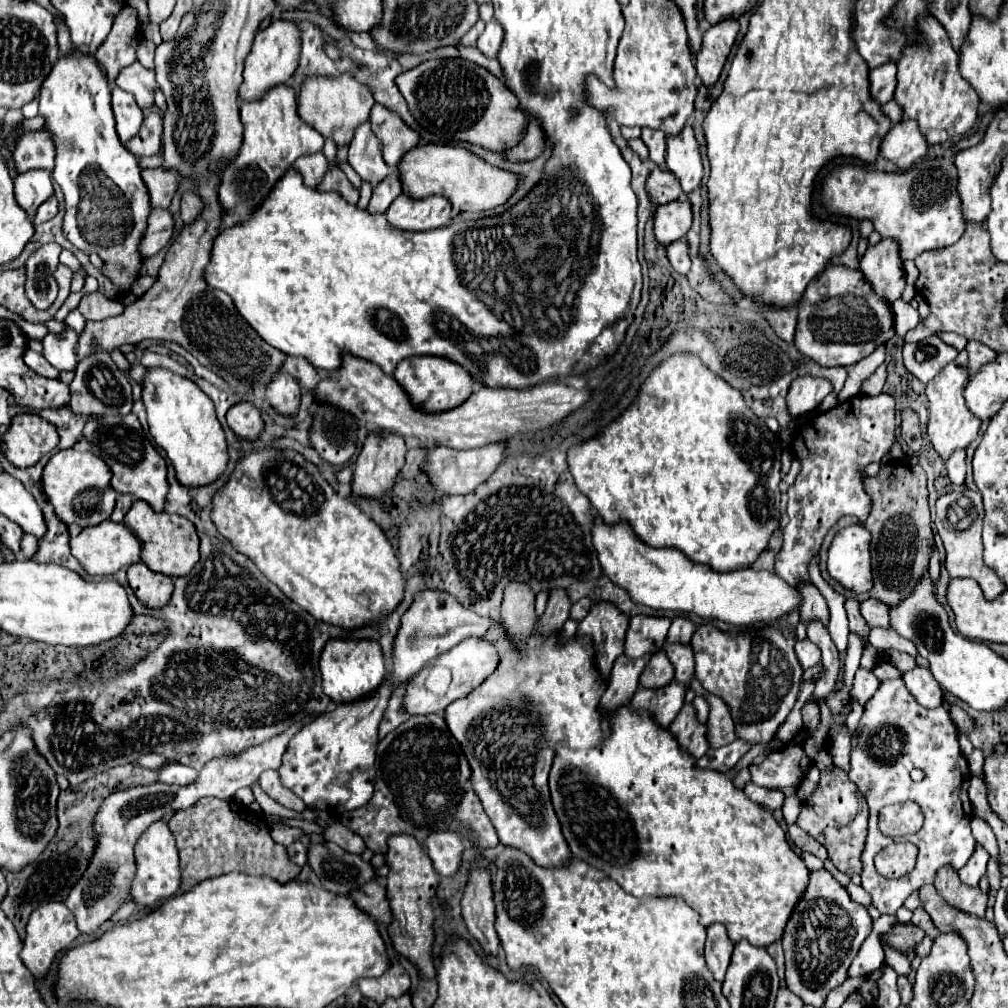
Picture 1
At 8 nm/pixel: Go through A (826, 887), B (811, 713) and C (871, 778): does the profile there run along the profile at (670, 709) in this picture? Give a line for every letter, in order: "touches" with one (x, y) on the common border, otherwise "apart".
A: apart
B: apart
C: apart

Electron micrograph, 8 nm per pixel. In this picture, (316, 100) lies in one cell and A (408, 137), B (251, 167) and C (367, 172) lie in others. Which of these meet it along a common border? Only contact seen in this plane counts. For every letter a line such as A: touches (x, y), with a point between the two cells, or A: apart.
A: touches (370, 111)
B: touches (304, 121)
C: touches (354, 130)

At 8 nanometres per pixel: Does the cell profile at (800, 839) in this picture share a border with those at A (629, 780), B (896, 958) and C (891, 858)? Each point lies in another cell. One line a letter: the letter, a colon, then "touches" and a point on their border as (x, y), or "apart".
A: touches (790, 842)
B: apart
C: apart

